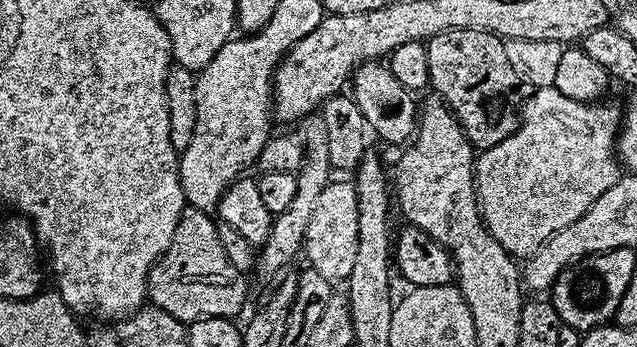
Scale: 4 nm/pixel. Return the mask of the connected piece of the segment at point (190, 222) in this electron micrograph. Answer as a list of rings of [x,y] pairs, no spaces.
[[[185,207],[170,246],[160,255],[160,259],[148,269],[147,299],[155,307],[166,310],[166,314],[170,314],[175,320],[181,322],[218,318],[219,316],[235,317],[235,312],[243,306],[244,299],[248,296],[248,284],[244,281],[243,274],[232,265],[232,260],[228,257],[223,242],[220,241],[219,231],[221,232],[221,229],[218,227],[217,221],[208,212]]]

